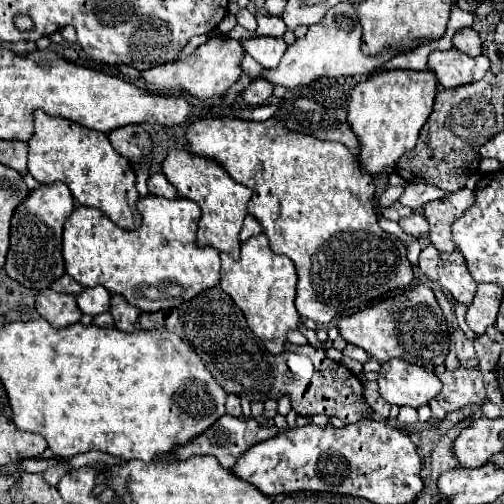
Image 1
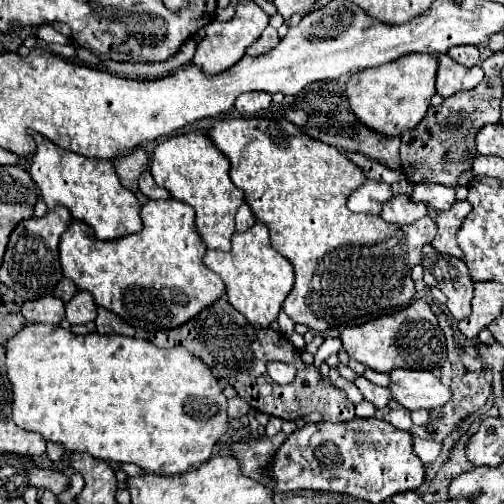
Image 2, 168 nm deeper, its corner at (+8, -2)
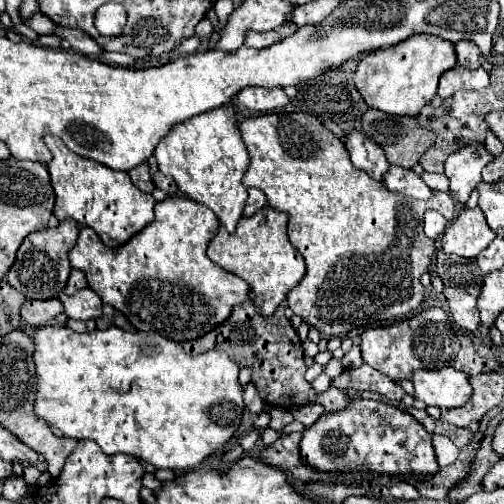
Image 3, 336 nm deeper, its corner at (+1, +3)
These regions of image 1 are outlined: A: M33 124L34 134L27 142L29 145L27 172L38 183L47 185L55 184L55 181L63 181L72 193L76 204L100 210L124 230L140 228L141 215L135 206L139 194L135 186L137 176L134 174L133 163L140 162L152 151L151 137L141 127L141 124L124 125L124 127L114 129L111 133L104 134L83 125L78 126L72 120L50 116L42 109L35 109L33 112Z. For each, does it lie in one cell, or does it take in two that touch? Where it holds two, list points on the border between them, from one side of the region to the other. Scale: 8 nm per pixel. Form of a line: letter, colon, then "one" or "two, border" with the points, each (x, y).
A: two, border (107, 133), (111, 146), (132, 163)

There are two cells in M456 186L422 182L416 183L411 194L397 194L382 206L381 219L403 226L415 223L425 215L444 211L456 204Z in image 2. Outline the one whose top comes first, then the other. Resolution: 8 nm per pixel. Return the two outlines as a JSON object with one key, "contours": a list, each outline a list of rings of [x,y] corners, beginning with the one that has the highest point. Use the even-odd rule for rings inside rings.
{"contours":[[[[431,182],[416,183],[409,198],[413,203],[425,204],[431,212],[437,213],[456,204],[456,186],[449,187]]],[[[397,194],[388,199],[387,203],[384,203],[380,217],[385,222],[393,223],[396,226],[403,226],[415,223],[415,221],[429,213],[431,211],[427,205],[413,203],[411,198],[409,198],[409,194]]]]}

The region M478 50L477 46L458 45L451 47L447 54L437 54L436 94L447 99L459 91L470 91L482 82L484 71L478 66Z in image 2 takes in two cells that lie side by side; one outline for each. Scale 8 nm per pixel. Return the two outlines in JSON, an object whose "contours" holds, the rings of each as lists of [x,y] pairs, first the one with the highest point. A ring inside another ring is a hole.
{"contours":[[[[458,45],[447,51],[448,56],[464,67],[478,66],[479,49],[472,45]]],[[[437,54],[438,71],[435,77],[436,94],[443,99],[455,95],[459,91],[470,91],[484,78],[480,66],[464,67],[456,63],[448,54]]]]}

